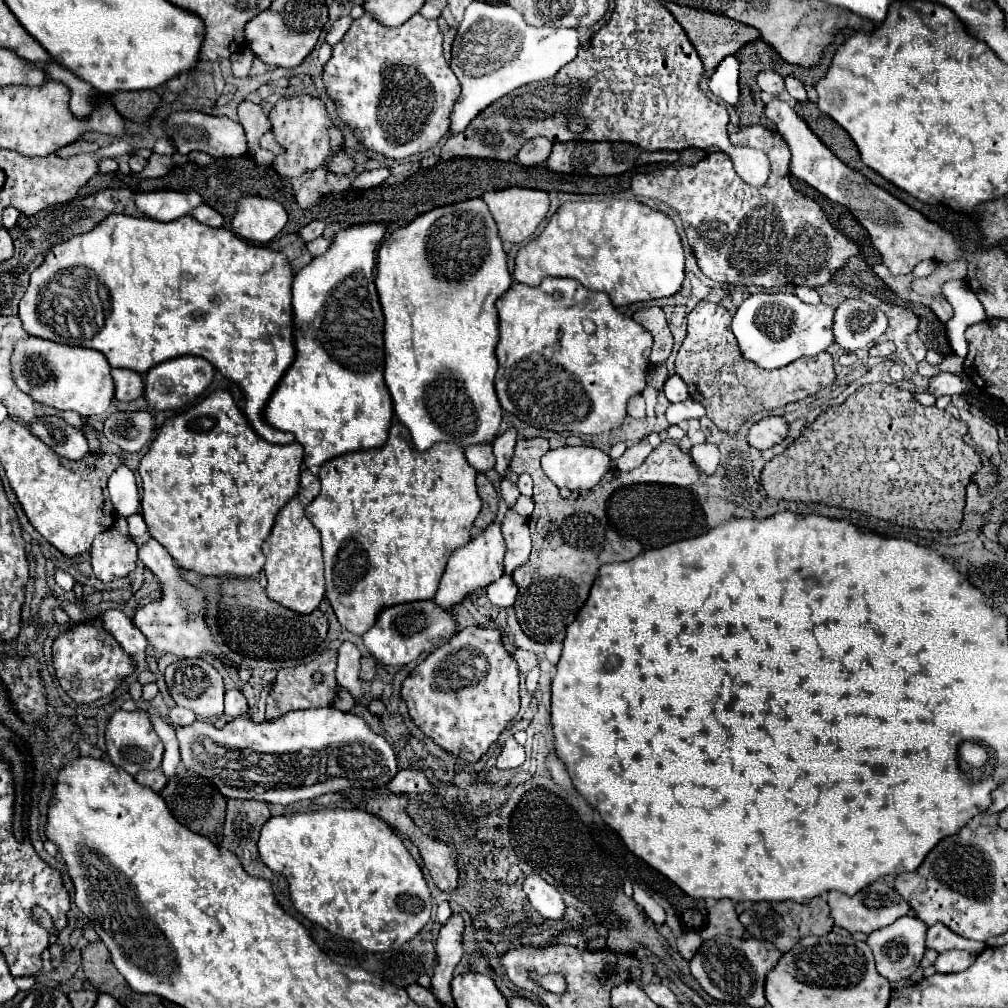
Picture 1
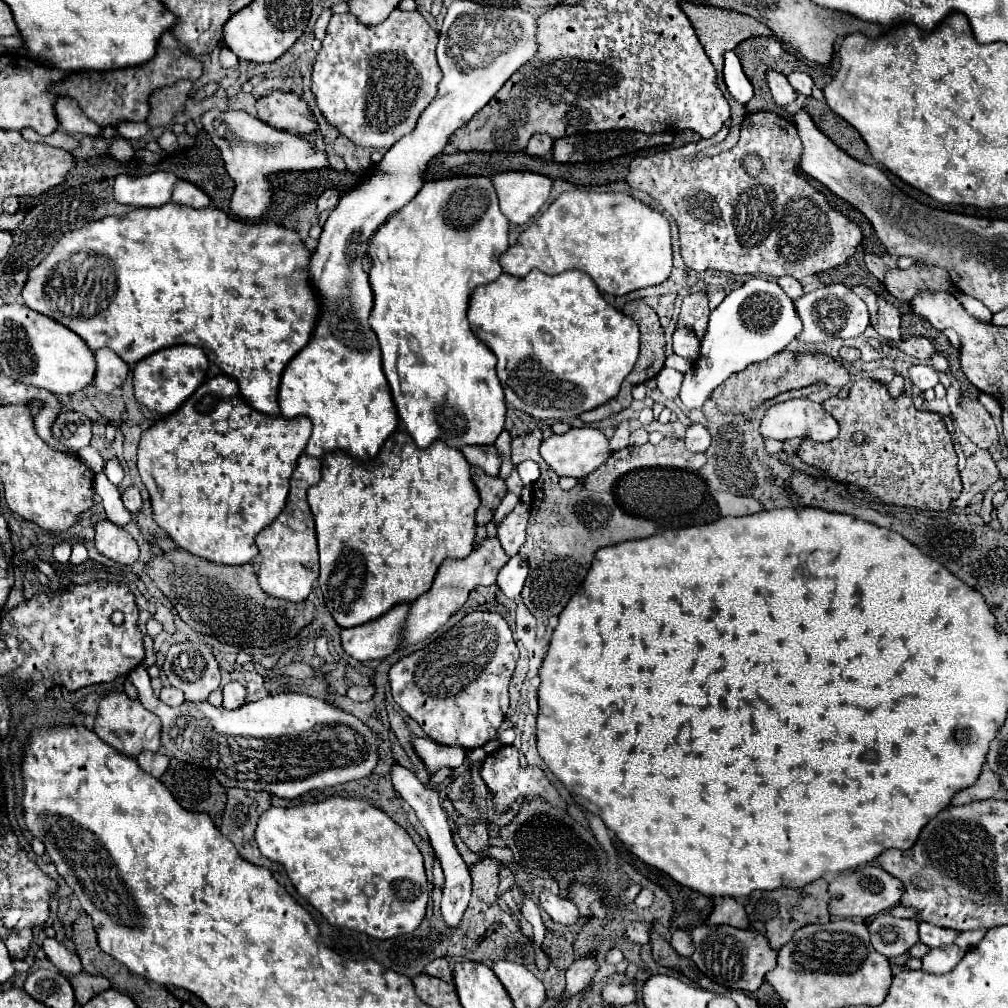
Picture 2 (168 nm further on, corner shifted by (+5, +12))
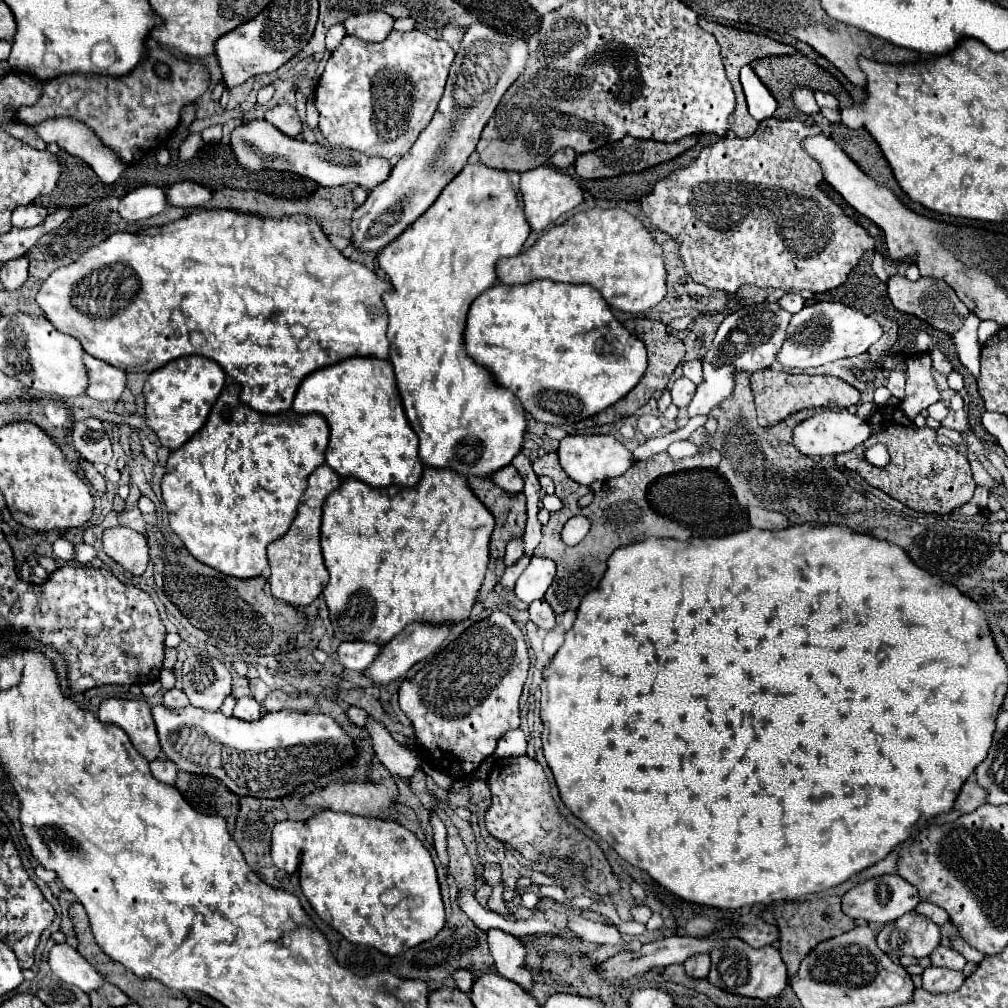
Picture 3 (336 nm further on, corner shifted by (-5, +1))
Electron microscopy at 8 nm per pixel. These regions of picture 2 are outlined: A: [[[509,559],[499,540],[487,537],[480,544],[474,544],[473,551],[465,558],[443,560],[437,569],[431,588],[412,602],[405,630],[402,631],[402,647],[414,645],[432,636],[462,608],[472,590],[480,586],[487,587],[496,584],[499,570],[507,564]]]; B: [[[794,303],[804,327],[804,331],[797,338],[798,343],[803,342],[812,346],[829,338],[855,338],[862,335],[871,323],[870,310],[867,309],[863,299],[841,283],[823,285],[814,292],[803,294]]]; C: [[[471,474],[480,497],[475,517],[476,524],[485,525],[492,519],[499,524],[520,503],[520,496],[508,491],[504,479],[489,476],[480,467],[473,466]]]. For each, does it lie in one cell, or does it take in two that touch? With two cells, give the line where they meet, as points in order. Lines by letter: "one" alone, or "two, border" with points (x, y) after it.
A: one
B: one
C: two, border (507, 490), (496, 507), (493, 514), (494, 518)

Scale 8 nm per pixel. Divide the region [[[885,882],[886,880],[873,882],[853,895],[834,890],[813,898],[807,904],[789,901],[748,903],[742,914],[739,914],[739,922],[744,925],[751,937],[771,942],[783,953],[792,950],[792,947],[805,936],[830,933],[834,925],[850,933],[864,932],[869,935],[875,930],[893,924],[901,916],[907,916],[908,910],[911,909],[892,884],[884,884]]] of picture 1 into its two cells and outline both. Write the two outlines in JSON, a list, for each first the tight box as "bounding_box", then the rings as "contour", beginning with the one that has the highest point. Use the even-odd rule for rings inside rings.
[{"bounding_box":[827,880,911,935],"contour":[[[886,880],[873,882],[853,895],[844,894],[838,890],[827,893],[831,918],[834,920],[835,926],[846,929],[850,933],[864,932],[869,935],[875,930],[893,924],[901,916],[907,916],[908,910],[911,909],[910,906],[900,897],[890,882],[884,884],[885,882]]]},{"bounding_box":[739,894,835,953],"contour":[[[826,894],[813,898],[807,904],[789,901],[748,903],[742,914],[739,914],[739,922],[744,925],[745,930],[751,937],[771,942],[783,953],[792,950],[792,947],[805,936],[819,936],[830,933],[835,925],[831,918]]]}]

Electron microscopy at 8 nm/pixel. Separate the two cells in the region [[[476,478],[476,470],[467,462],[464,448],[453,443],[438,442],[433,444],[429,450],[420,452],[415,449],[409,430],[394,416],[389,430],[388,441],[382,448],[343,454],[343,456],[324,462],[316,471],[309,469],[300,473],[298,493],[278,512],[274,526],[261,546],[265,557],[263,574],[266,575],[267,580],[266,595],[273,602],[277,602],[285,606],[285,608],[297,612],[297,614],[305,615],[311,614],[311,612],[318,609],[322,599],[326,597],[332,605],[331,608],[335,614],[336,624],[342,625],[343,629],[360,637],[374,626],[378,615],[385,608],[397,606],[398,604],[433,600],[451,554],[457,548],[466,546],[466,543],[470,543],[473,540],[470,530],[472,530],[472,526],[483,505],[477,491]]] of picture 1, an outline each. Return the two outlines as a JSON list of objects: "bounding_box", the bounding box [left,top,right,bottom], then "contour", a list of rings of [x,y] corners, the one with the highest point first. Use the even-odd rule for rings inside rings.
[{"bounding_box":[305,416,483,637],"contour":[[[394,416],[389,430],[388,441],[382,448],[343,454],[343,456],[324,462],[315,472],[321,482],[321,491],[306,506],[305,513],[310,522],[320,531],[325,568],[325,597],[328,598],[332,605],[331,608],[335,614],[336,624],[342,625],[343,629],[362,637],[367,630],[374,626],[378,615],[385,608],[397,606],[398,604],[433,600],[451,554],[457,548],[466,546],[466,543],[470,543],[473,540],[470,530],[472,530],[472,526],[483,505],[476,487],[477,473],[467,462],[465,449],[453,443],[438,442],[433,444],[429,450],[420,452],[415,449],[409,430]]]},{"bounding_box":[261,470,325,614],"contour":[[[314,470],[300,473],[298,493],[278,512],[270,534],[261,546],[265,557],[263,574],[266,576],[266,595],[273,602],[297,614],[311,614],[318,609],[325,597],[325,568],[321,535],[306,517],[305,508],[318,496],[321,482]]]}]

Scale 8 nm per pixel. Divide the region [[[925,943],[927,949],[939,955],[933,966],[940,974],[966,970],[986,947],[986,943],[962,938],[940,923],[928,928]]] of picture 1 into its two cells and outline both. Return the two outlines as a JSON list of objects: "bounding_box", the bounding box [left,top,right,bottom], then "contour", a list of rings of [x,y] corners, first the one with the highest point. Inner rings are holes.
[{"bounding_box":[925,923,986,955],"contour":[[[940,923],[928,928],[925,943],[927,949],[934,950],[938,955],[949,950],[965,950],[978,955],[986,947],[986,943],[962,938]]]},{"bounding_box":[934,950,975,974],"contour":[[[949,950],[940,954],[934,962],[936,973],[952,974],[953,972],[962,972],[969,968],[974,962],[975,955],[965,950]]]}]

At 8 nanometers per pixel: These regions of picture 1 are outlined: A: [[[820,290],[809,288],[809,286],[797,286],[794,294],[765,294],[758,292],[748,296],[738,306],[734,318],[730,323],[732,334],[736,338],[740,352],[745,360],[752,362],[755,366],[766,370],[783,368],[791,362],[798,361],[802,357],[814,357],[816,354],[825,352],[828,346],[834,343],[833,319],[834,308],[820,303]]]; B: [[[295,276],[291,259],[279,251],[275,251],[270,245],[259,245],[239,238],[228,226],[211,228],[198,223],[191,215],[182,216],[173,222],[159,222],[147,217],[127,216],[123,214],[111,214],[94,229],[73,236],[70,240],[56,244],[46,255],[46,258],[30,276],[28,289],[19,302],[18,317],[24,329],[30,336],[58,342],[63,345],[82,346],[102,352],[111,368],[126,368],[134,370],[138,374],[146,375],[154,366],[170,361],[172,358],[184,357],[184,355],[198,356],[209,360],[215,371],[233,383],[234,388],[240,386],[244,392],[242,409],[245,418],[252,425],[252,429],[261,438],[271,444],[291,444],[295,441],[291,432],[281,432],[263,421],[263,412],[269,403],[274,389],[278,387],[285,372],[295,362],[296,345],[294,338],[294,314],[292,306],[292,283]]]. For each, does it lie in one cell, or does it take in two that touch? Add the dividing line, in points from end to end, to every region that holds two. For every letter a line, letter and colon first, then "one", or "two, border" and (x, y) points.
A: two, border (793, 294), (805, 303), (819, 303)
B: one

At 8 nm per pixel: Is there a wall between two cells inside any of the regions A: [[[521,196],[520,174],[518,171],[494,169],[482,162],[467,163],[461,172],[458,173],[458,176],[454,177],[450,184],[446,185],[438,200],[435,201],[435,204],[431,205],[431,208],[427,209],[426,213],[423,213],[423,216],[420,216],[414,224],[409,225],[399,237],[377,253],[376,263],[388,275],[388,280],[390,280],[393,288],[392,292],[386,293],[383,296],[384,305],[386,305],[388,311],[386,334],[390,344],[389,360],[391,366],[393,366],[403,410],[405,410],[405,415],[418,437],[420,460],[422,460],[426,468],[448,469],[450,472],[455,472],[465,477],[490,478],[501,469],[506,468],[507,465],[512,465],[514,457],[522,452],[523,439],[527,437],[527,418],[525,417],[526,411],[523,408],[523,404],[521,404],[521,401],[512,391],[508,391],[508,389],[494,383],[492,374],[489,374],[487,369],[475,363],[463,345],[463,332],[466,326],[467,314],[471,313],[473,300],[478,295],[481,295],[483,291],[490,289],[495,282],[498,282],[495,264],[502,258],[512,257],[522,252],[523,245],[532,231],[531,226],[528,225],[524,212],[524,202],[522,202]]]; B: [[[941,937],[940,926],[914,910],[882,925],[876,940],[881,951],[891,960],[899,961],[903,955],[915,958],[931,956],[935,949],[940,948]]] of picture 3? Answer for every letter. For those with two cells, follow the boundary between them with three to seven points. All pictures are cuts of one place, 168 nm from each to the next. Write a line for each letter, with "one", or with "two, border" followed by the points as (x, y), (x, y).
A: one
B: one

